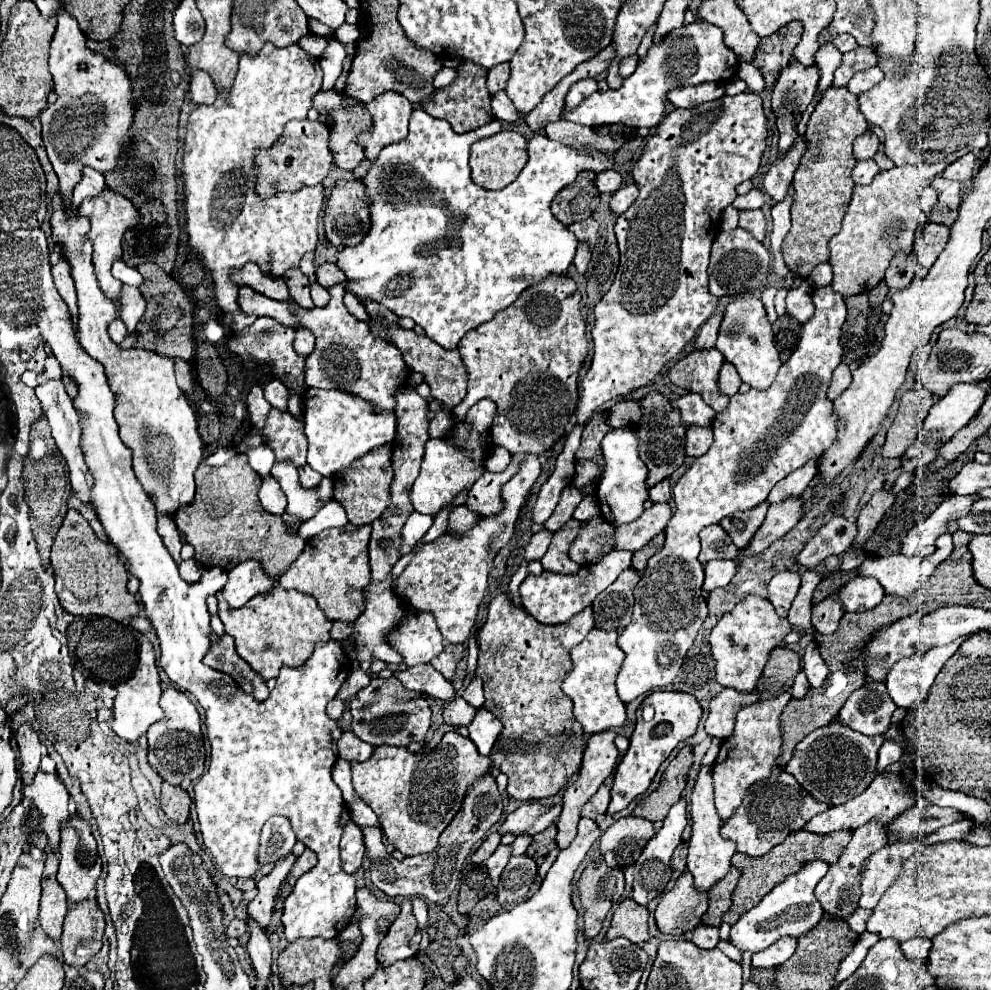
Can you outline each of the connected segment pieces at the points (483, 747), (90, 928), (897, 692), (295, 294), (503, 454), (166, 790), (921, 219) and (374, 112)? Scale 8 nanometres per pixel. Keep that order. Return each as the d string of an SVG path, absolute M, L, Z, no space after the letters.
M478 709L472 723L468 725L470 739L478 747L480 755L490 753L490 749L494 747L494 743L496 743L502 729L504 729L504 725L490 711L484 711L484 709Z
M84 901L80 905L72 905L64 919L62 933L62 955L68 967L84 967L94 953L102 947L104 935L104 915L96 901Z
M968 636L952 641L946 647L936 647L916 659L900 659L886 677L886 687L898 707L912 707L928 697L928 691L940 673L942 665L956 653Z
M290 269L284 273L284 281L290 289L290 297L300 303L304 309L312 309L314 301L310 297L310 281L300 269Z
M494 447L494 449L490 451L488 459L486 459L486 467L488 467L490 471L504 471L504 469L508 467L510 459L512 459L512 455L508 455L506 449Z
M162 783L162 811L176 823L186 823L190 817L190 797L182 787Z
M912 165L892 167L890 171L878 173L870 185L854 187L842 229L828 243L829 263L834 271L832 289L844 299L874 289L884 279L884 271L896 249L908 253L914 249L918 231L928 223L928 217L918 209L920 189L922 183L918 179L918 169Z
M388 91L374 97L368 103L358 101L354 107L360 107L372 115L372 127L364 137L358 137L358 143L364 147L364 158L352 171L356 179L364 175L376 163L376 155L390 143L398 143L408 137L408 121L412 117L412 103L400 93Z

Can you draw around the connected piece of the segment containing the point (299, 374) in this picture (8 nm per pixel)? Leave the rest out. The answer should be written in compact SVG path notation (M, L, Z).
M258 317L254 321L254 325L246 327L244 331L240 331L234 339L230 339L230 351L234 351L236 355L240 355L242 359L252 357L258 363L272 363L272 371L278 379L284 379L284 383L288 385L288 389L292 389L294 393L302 395L306 391L304 385L304 357L300 357L294 351L293 343L295 338L295 330L291 327L278 323L271 317Z

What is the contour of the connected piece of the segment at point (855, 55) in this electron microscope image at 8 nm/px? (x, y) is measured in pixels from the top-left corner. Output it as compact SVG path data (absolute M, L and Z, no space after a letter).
M856 47L854 51L844 53L840 67L834 71L834 87L846 87L856 71L870 69L874 65L876 65L876 55L870 47Z

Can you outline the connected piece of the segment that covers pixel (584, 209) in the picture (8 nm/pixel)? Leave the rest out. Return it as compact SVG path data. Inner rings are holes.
M582 171L578 179L568 187L560 189L552 201L552 215L564 223L576 223L592 217L600 205L600 191L596 189L596 173Z

